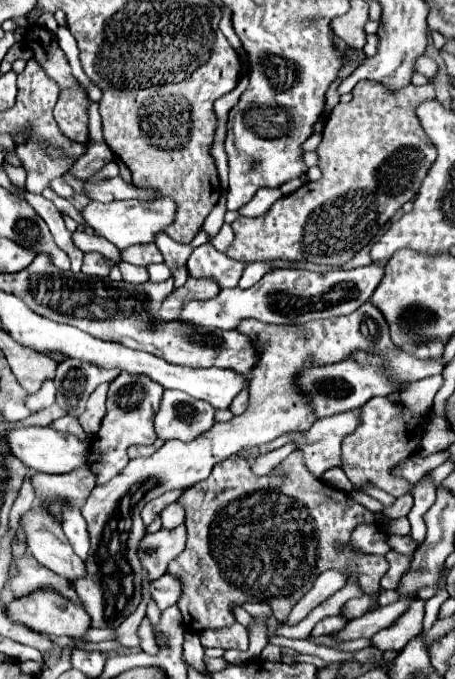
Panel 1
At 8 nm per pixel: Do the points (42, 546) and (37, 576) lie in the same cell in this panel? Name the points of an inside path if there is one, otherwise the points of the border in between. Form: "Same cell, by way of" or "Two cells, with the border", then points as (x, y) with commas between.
Two cells, with the border (26, 552), (31, 554), (36, 559), (36, 562), (40, 563), (40, 566), (45, 566), (49, 571), (64, 577), (72, 584)

